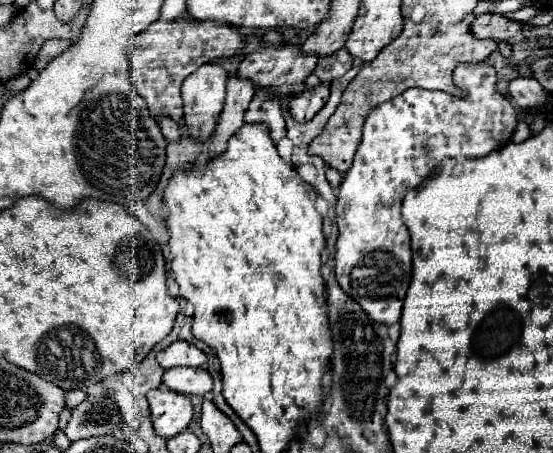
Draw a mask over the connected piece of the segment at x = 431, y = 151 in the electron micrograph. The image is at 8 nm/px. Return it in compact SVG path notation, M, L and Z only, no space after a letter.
M460 64L454 72L456 84L468 92L466 98L410 88L380 104L364 122L362 142L352 168L344 174L338 190L338 242L336 280L378 324L396 324L402 300L410 284L412 248L404 226L400 204L404 196L446 158L482 158L502 148L518 124L512 104L496 92L496 72L484 64Z

